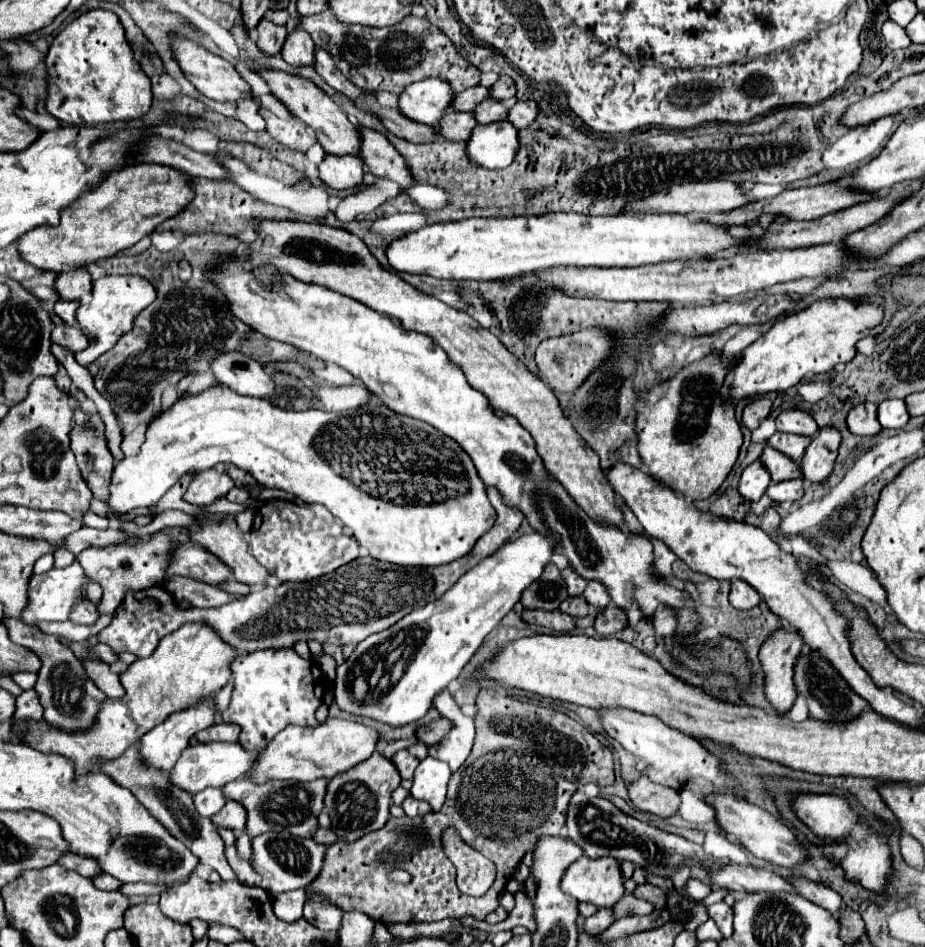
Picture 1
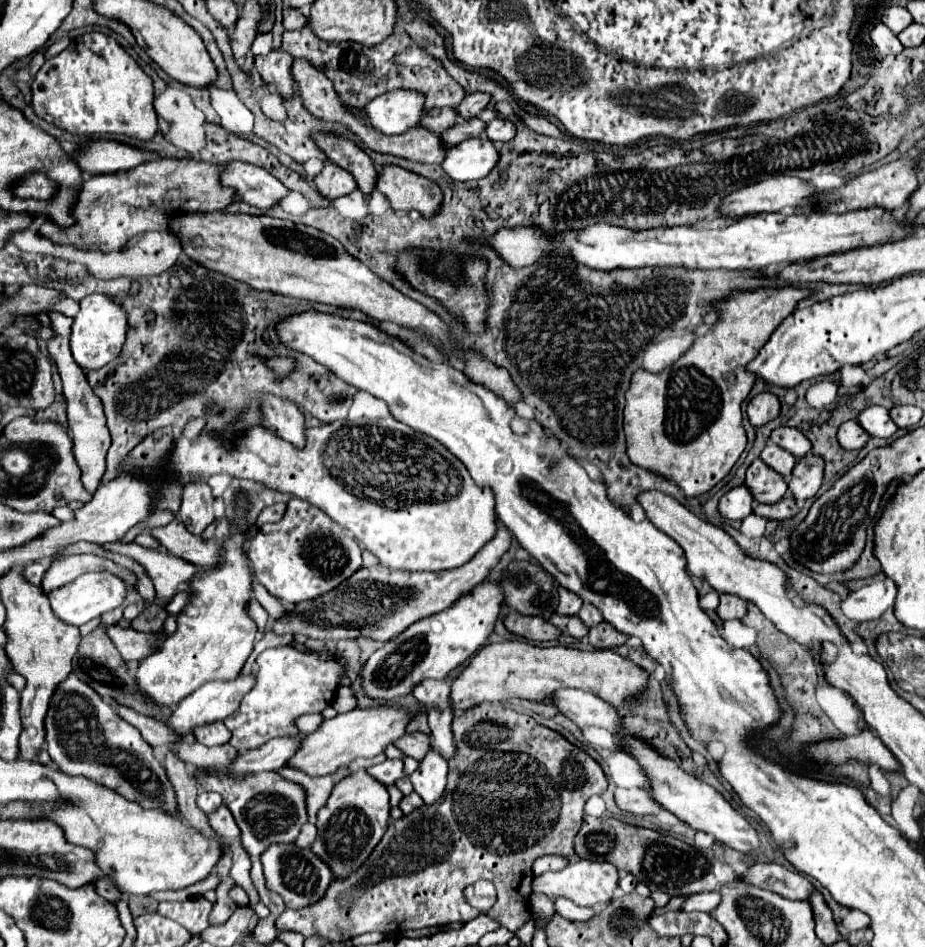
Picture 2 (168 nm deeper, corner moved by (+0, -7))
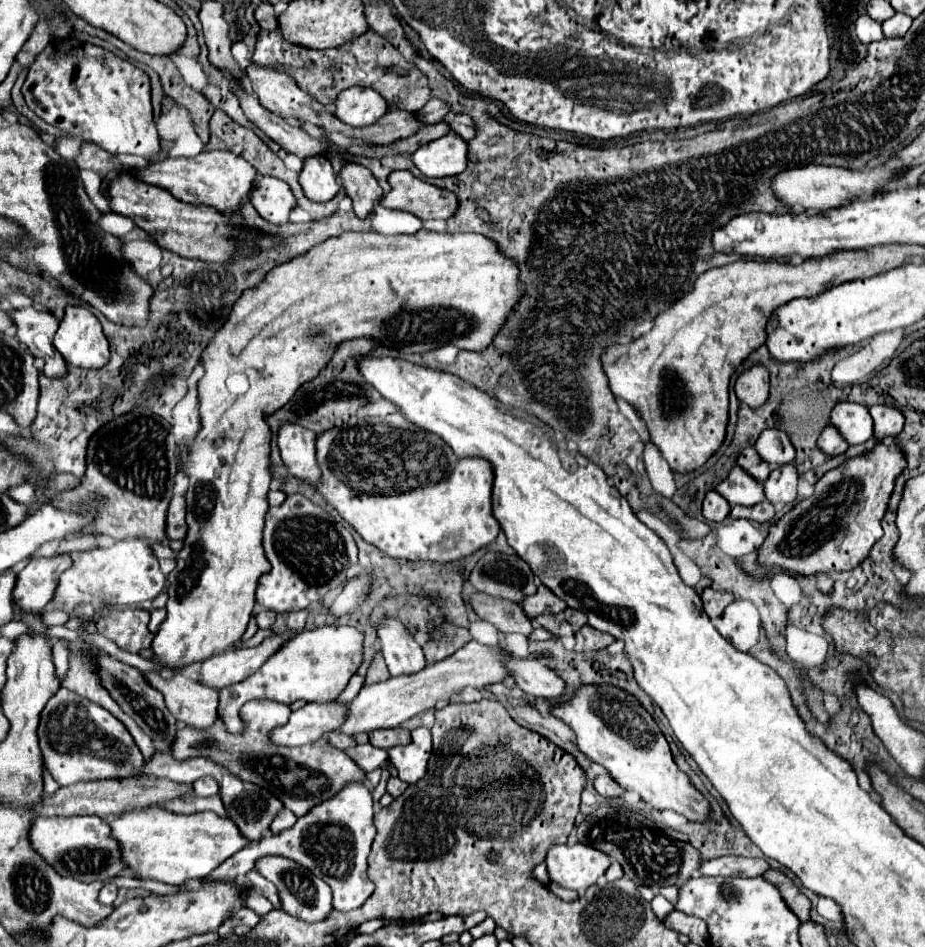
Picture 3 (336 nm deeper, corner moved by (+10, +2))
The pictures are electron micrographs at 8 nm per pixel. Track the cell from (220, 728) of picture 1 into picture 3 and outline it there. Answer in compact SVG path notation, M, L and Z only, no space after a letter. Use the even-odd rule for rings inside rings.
M145 673L145 679L157 689L167 703L167 709L183 723L209 727L217 717L219 691L203 685L201 681L185 679L181 673L163 677L161 673Z

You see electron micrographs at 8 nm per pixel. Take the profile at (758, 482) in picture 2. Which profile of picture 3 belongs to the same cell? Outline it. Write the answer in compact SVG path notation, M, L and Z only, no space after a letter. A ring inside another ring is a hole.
M733 467L729 477L715 487L715 491L721 493L721 497L725 497L731 507L757 505L763 499L761 489L763 489L761 483L753 481L753 477L749 477L743 469L737 469L737 467Z

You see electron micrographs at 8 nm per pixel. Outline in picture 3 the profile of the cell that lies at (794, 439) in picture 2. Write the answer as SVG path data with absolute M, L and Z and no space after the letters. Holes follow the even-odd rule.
M767 429L755 443L759 457L769 465L787 465L793 463L795 449L789 445L789 437L777 429Z

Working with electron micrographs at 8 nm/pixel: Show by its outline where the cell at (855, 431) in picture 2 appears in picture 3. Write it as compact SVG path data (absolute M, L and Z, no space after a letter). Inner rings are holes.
M827 425L823 429L823 433L817 439L817 447L825 453L825 455L841 455L847 451L845 441L841 441L841 435L837 433L837 429L831 429L831 425Z

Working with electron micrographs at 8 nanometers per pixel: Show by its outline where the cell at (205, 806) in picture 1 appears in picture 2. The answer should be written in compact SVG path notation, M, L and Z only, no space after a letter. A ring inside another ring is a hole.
M201 792L201 794L197 796L197 806L199 806L205 814L211 814L211 812L215 812L215 810L221 806L221 798L219 798L219 794L215 794L215 792Z

